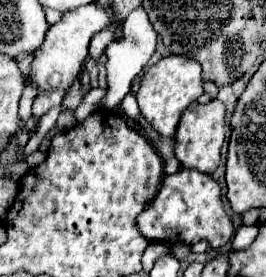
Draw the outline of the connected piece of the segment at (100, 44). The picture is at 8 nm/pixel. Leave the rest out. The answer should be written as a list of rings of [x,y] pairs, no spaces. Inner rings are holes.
[[[110,21],[102,31],[98,31],[98,33],[92,37],[92,41],[90,41],[90,53],[88,53],[88,55],[90,55],[94,61],[98,61],[100,55],[104,53],[104,49],[108,47],[108,43],[114,41],[114,31],[116,31],[116,23]]]

